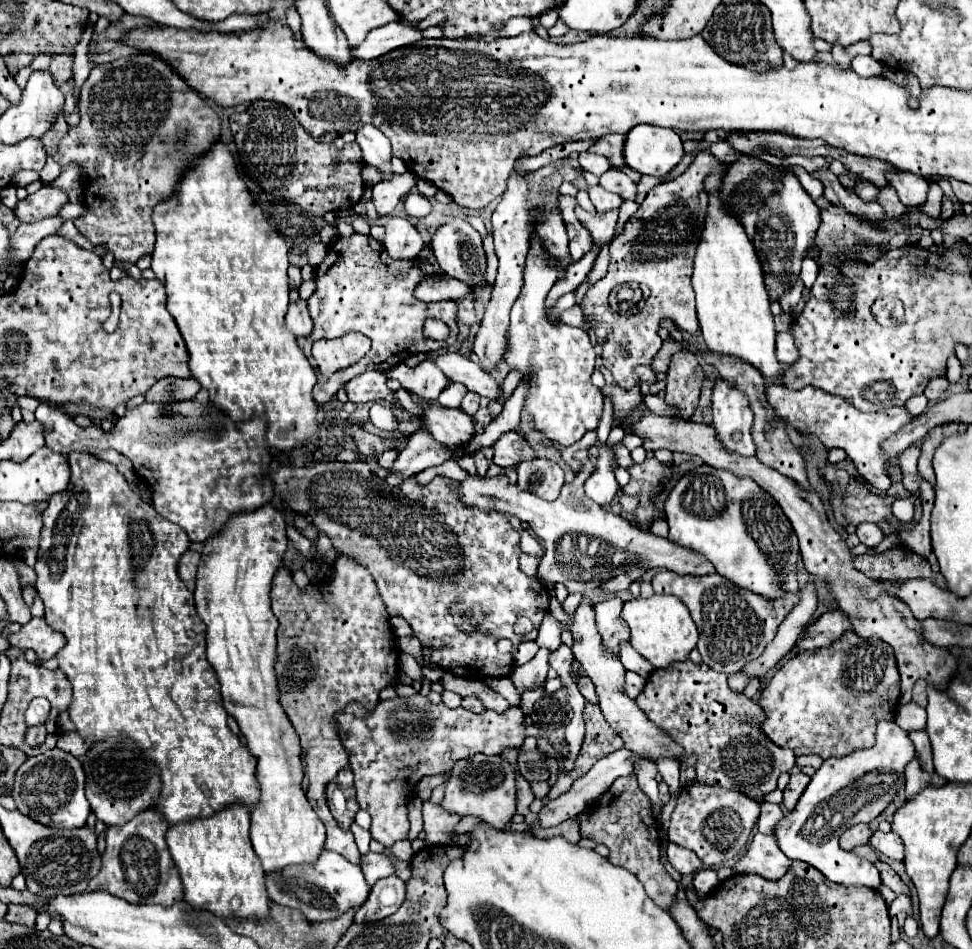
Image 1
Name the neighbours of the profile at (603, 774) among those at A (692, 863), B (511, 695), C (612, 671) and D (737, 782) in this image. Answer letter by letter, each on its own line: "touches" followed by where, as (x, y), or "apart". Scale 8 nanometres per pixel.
A: apart
B: apart
C: touches (634, 751)
D: apart

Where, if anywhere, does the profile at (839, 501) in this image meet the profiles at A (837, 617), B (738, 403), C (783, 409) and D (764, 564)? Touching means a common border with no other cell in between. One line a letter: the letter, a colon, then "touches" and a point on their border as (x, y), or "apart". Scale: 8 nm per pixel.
A: apart
B: apart
C: touches (870, 482)
D: apart

